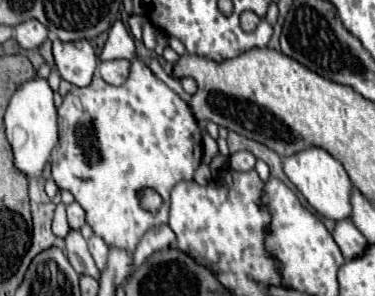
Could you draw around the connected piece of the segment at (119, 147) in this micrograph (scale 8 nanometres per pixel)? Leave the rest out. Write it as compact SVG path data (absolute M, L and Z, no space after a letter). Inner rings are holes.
M131 60L131 74L123 86L111 86L101 76L93 76L89 86L73 86L57 108L59 116L59 144L53 148L51 166L53 180L61 190L69 190L87 212L87 222L93 232L113 248L133 252L143 234L169 220L169 194L181 180L193 180L195 168L203 158L201 128L193 118L189 106L167 84L153 76L143 60ZM153 188L163 196L163 208L151 214L139 206L137 190Z

